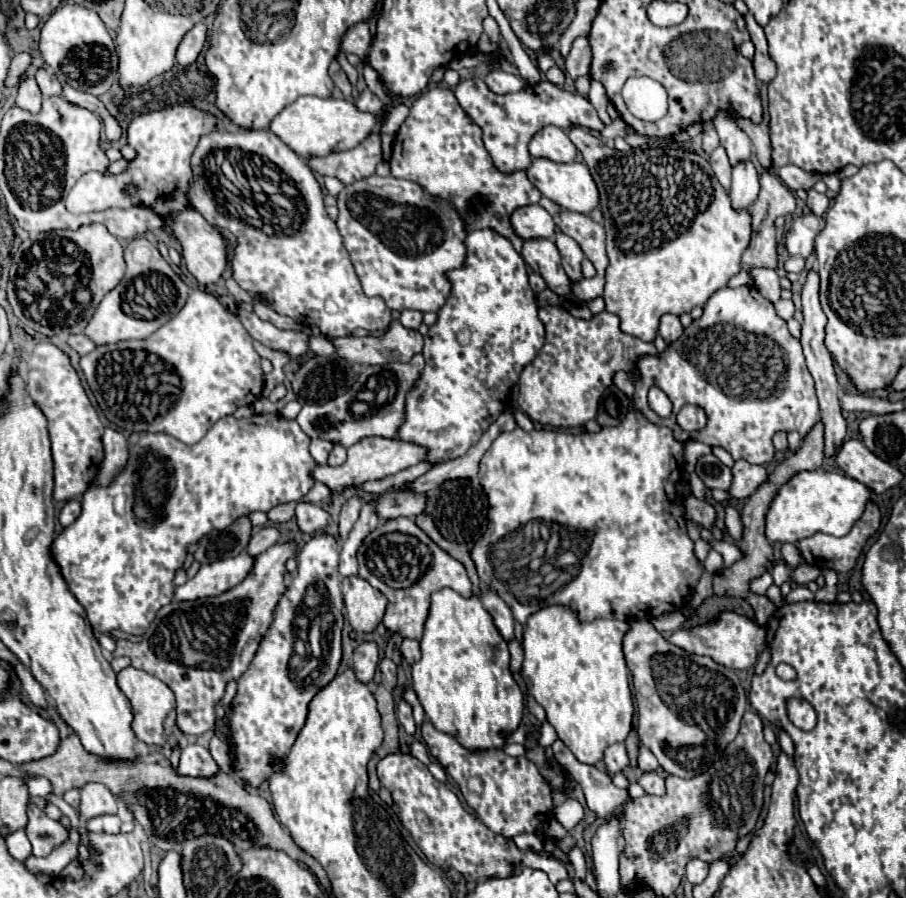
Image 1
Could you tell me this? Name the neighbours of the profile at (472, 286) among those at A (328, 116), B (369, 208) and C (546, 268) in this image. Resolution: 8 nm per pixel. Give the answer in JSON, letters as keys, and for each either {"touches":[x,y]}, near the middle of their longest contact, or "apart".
{"A":"apart","B":{"touches":[453,269]},"C":{"touches":[524,260]}}

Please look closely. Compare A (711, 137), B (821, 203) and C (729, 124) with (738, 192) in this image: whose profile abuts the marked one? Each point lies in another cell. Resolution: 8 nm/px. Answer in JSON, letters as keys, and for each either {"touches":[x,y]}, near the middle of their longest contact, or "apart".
{"A":"apart","B":"apart","C":{"touches":[741,161]}}

